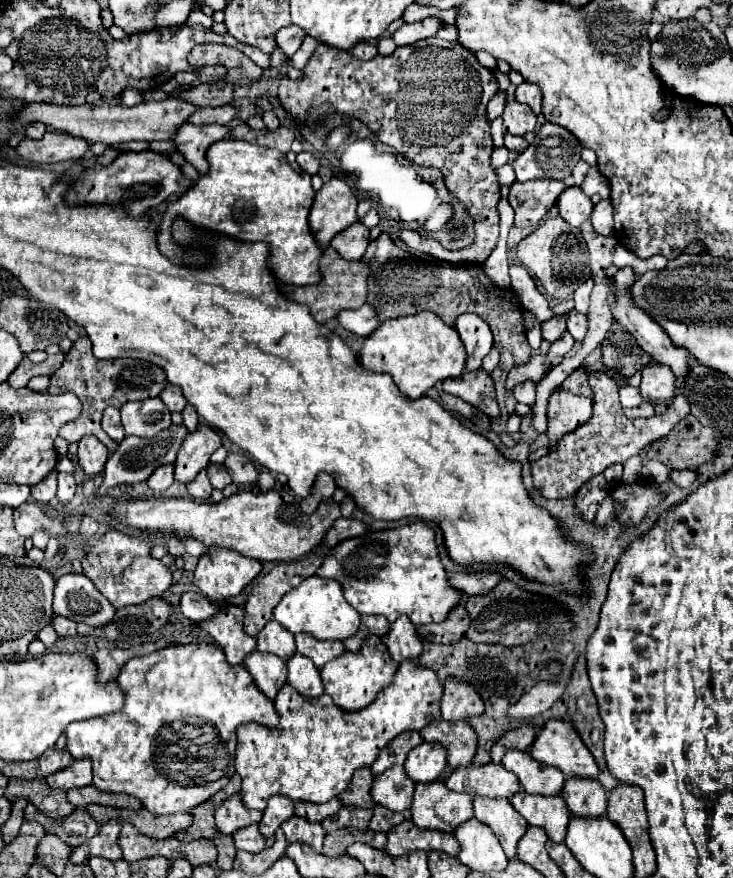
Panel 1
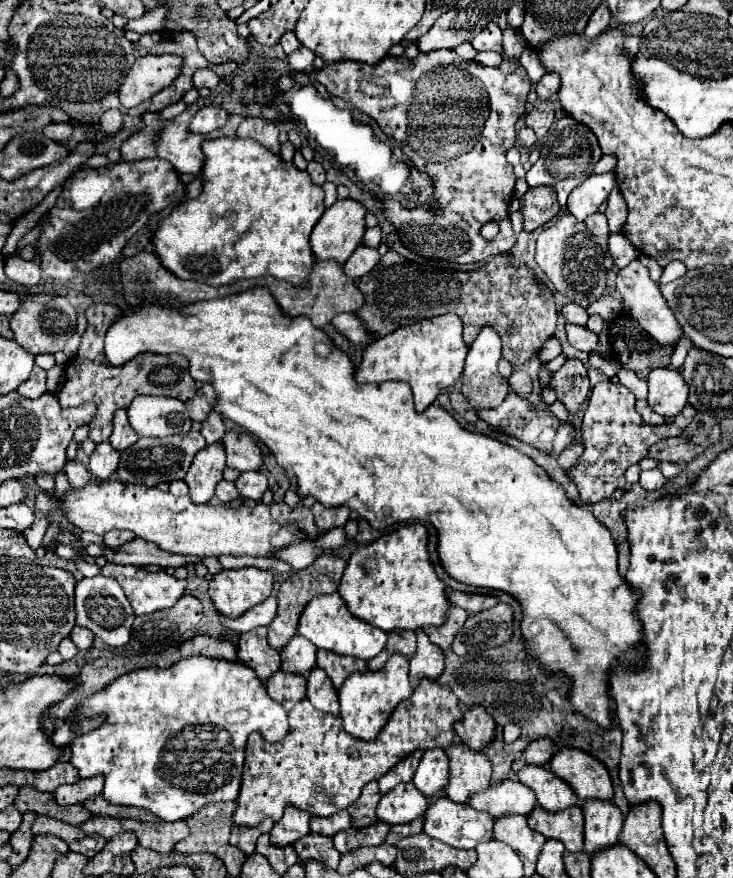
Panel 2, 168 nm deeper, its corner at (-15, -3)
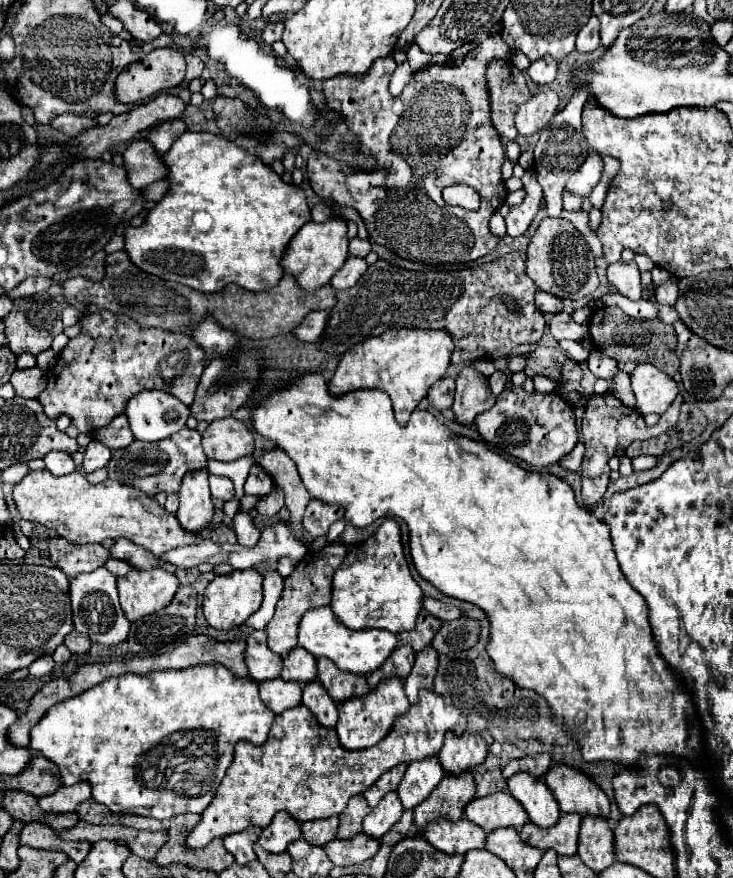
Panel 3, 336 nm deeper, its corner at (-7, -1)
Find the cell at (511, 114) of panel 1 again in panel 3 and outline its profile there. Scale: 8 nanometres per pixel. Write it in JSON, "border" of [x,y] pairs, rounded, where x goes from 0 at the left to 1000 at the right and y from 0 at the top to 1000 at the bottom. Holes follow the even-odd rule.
{"border":[[[738,101],[703,129],[703,142],[711,154],[727,154],[741,149],[757,133],[763,110],[754,101]]]}

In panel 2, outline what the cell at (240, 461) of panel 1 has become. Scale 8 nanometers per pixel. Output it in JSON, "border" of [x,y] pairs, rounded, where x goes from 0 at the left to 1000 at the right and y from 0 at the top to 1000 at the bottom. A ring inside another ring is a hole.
{"border":[[[307,493],[304,507],[310,514],[310,532],[323,536],[353,536],[359,516],[351,505],[334,493]]]}

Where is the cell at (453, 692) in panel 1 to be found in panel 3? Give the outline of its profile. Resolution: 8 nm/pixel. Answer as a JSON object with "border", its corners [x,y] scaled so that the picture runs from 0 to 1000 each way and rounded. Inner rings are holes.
{"border":[[[621,839],[615,846],[607,846],[599,858],[599,869],[610,883],[629,883],[637,878],[645,878],[651,871],[662,867],[664,849],[656,839]]]}

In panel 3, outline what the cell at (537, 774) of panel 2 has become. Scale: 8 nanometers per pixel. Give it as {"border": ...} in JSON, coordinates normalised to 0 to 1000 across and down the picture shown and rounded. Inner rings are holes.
{"border":[[[705,880],[697,887],[692,887],[697,905],[711,915],[711,919],[719,924],[722,935],[730,937],[738,944],[749,944],[763,935],[763,919],[757,917],[754,903],[749,903],[746,894],[730,883],[722,880]]]}

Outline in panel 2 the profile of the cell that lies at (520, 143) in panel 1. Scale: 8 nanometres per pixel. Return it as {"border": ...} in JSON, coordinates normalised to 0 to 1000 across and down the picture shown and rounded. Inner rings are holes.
{"border":[[[711,145],[708,151],[705,151],[705,158],[708,158],[708,165],[711,167],[727,167],[730,165],[730,151],[722,147],[722,145]]]}

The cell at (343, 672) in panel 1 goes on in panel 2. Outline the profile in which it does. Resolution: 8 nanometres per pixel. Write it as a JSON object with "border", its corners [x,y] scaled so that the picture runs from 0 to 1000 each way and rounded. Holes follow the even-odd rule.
{"border":[[[536,746],[533,753],[528,753],[528,760],[523,760],[523,764],[495,764],[490,769],[479,769],[479,773],[473,773],[473,778],[468,778],[468,782],[462,785],[471,833],[498,844],[509,842],[523,830],[525,821],[531,819],[542,801],[563,792],[555,764],[558,751],[550,746]]]}

